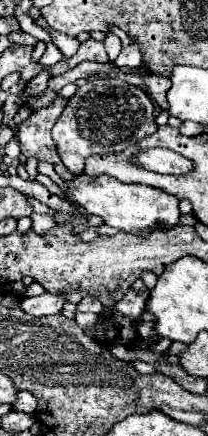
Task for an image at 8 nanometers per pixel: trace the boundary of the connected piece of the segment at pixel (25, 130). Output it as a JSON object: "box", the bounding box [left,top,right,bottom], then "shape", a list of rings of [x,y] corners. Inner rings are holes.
{"box":[18,97,74,181],"shape":[[[56,97],[54,103],[52,103],[52,107],[34,111],[26,121],[20,123],[18,139],[20,139],[20,149],[22,149],[22,153],[26,157],[34,157],[38,161],[52,163],[54,169],[56,169],[56,173],[64,181],[68,181],[74,175],[62,165],[62,161],[58,157],[58,151],[54,147],[54,141],[50,137],[50,129],[54,127],[56,119],[60,117],[64,105],[66,105],[66,101],[62,97]]]}

